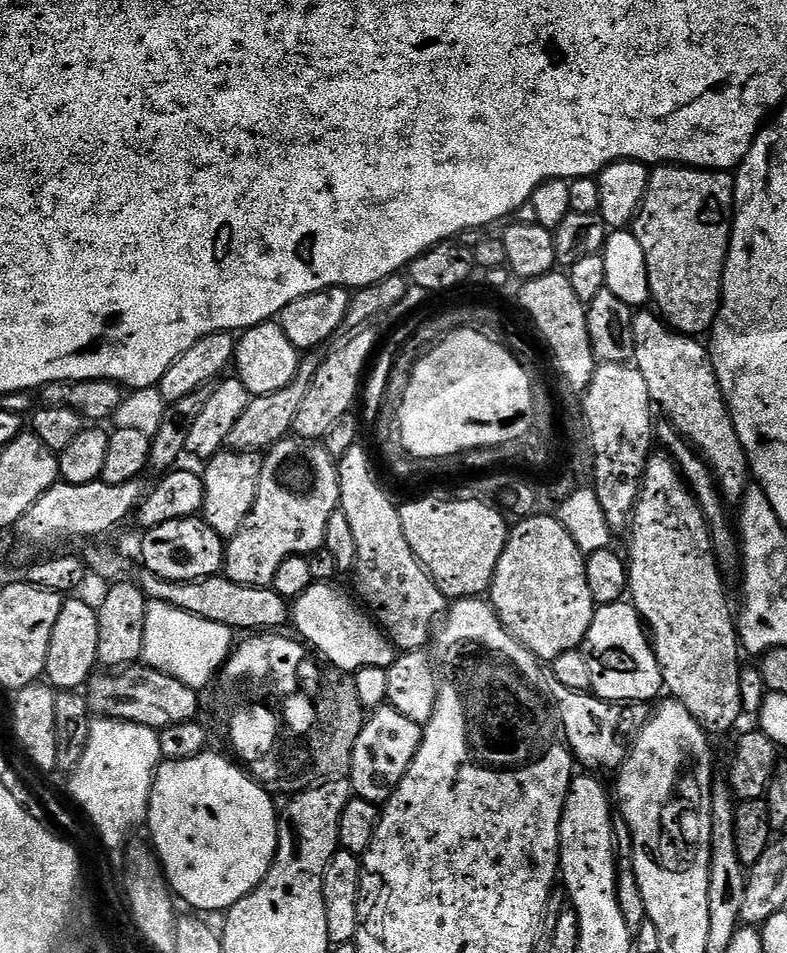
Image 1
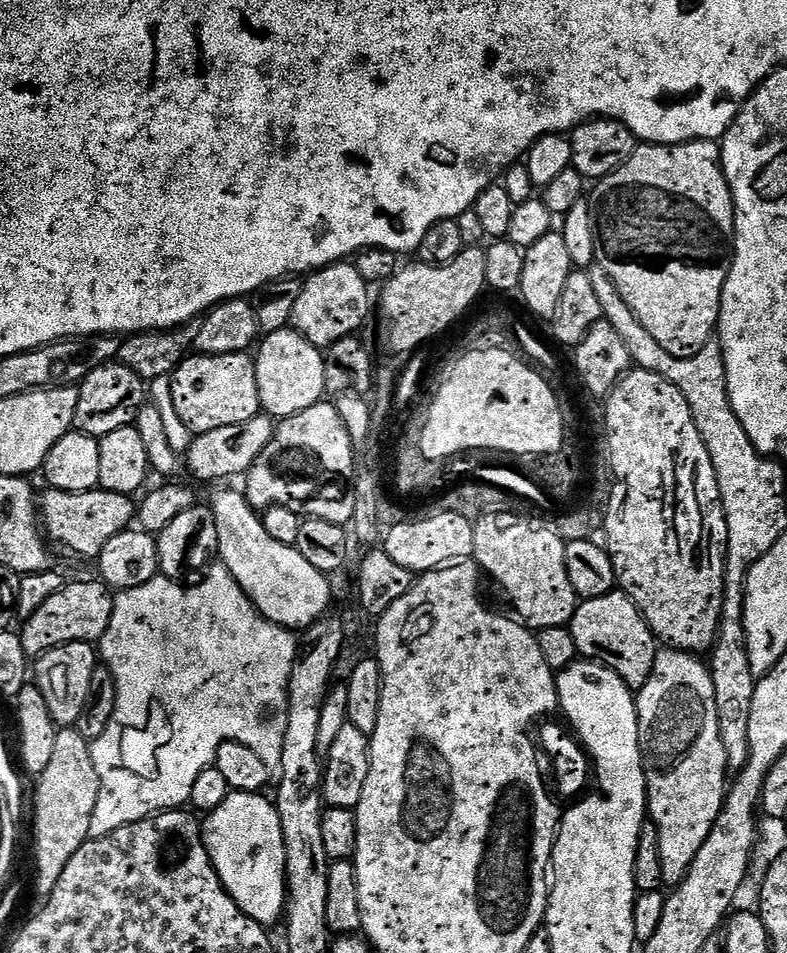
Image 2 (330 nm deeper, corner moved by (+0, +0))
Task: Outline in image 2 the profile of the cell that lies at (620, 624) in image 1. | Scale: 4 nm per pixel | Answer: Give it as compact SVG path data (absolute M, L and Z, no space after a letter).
M613 590L610 594L602 594L602 598L580 600L576 605L576 613L572 615L570 627L577 653L585 661L604 664L614 670L614 674L618 674L618 678L622 678L622 682L626 682L630 689L638 690L646 686L654 670L658 640L636 603L625 592Z

